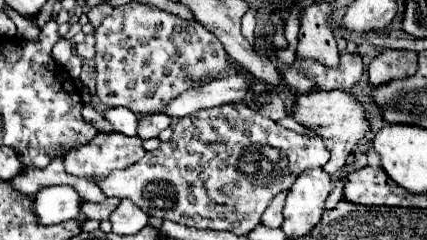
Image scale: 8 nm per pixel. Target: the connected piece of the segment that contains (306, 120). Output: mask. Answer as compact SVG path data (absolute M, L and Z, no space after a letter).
M316 91L308 95L298 95L294 105L292 105L292 115L296 123L304 125L306 129L318 133L322 137L324 145L330 151L330 161L324 165L324 171L328 175L334 175L340 171L346 163L346 157L352 153L356 143L366 135L368 131L368 121L364 117L362 105L346 91Z

